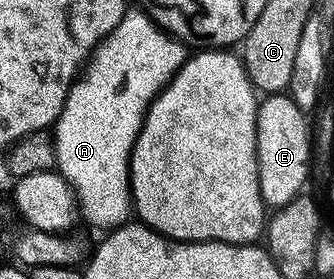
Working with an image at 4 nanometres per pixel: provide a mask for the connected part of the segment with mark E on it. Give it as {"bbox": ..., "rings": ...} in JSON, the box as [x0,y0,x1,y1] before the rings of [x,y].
{"bbox":[256,94,312,209],"rings":[[[289,94],[265,96],[258,105],[256,141],[258,142],[258,180],[262,201],[270,209],[288,205],[288,201],[303,194],[305,187],[302,186],[308,183],[312,127],[308,122],[307,112],[300,110]]]}

